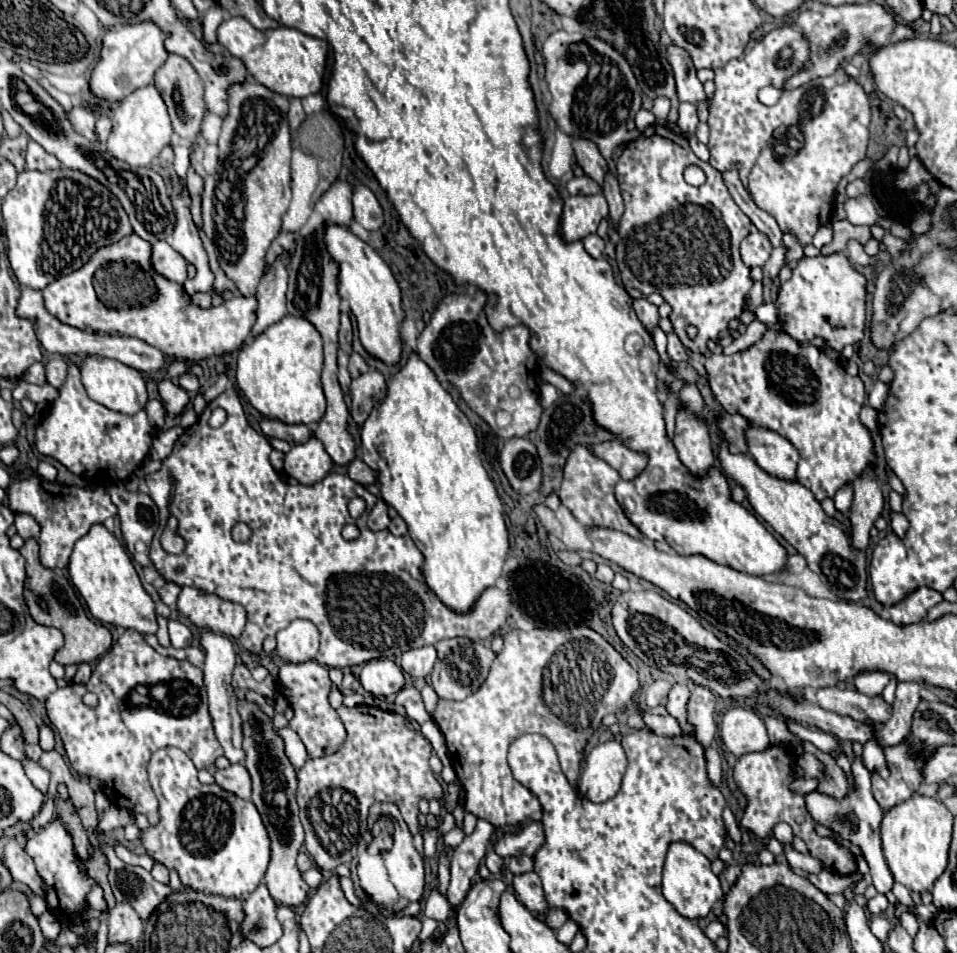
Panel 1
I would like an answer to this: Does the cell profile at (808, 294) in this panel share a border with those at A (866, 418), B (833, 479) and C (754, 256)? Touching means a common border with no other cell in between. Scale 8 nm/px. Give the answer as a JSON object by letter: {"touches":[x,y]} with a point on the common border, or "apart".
{"A":"apart","B":{"touches":[791,335]},"C":"apart"}

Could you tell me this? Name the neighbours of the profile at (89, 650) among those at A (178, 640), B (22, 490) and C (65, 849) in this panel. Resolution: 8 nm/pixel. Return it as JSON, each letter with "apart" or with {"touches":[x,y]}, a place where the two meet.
{"A":"apart","B":{"touches":[41,562]},"C":"apart"}

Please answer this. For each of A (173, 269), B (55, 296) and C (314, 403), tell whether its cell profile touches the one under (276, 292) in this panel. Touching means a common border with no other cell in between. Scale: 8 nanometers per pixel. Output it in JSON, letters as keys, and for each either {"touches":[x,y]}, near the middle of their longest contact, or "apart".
{"A":"apart","B":{"touches":[254,316]},"C":{"touches":[268,327]}}

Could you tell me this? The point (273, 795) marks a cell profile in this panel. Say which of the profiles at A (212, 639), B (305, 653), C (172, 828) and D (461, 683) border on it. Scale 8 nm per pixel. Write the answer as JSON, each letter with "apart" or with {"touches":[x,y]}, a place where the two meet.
{"A":{"touches":[242,730]},"B":"apart","C":{"touches":[267,833]},"D":"apart"}

